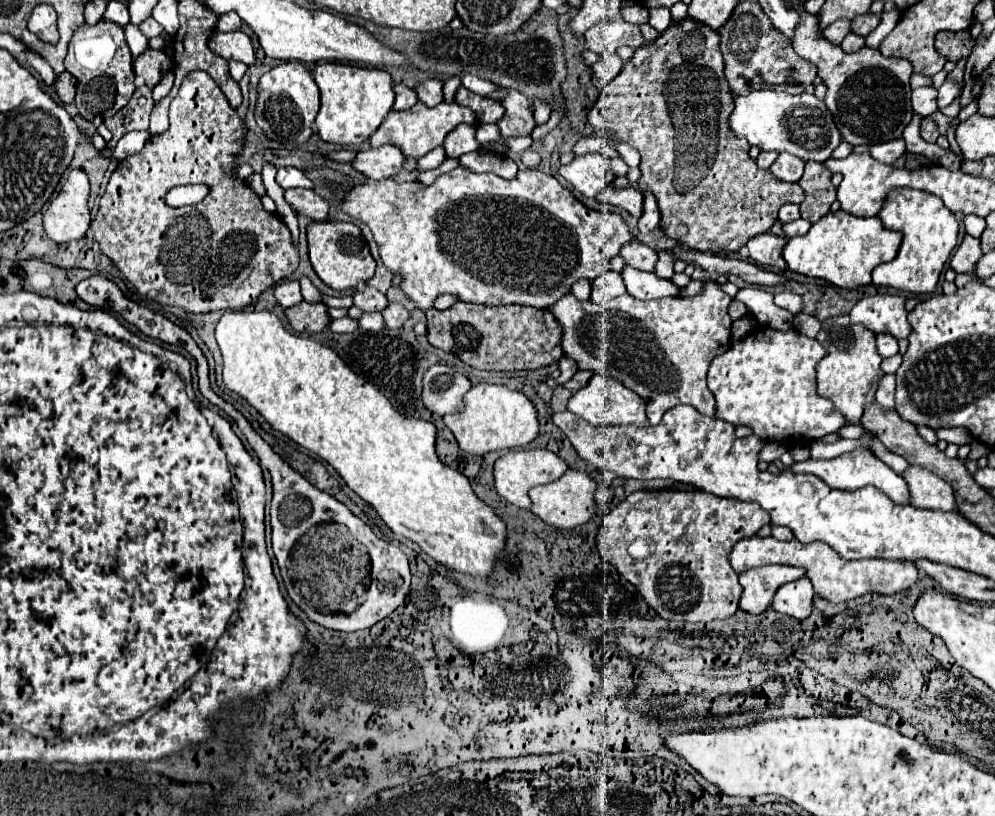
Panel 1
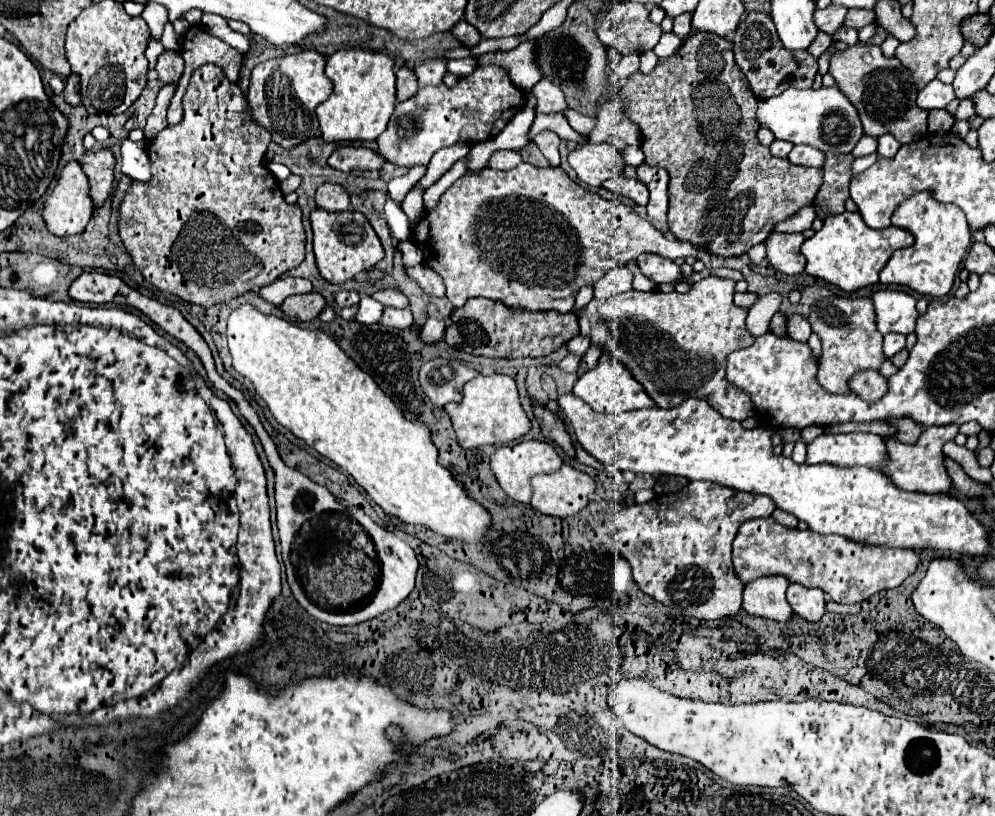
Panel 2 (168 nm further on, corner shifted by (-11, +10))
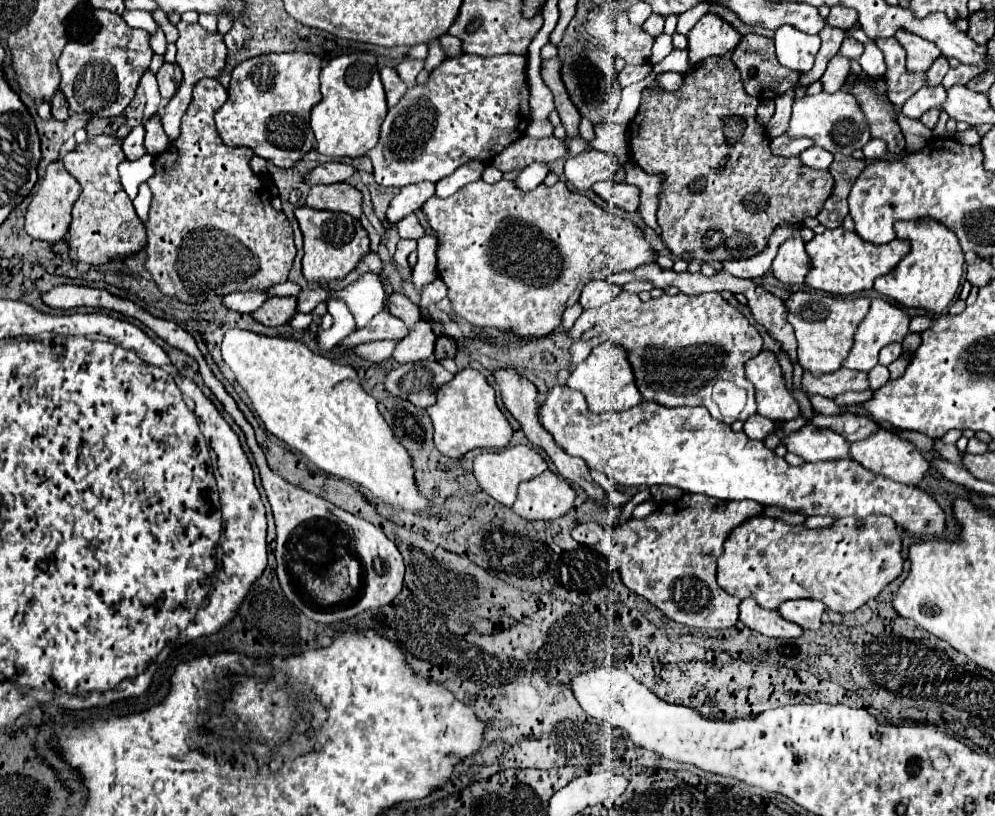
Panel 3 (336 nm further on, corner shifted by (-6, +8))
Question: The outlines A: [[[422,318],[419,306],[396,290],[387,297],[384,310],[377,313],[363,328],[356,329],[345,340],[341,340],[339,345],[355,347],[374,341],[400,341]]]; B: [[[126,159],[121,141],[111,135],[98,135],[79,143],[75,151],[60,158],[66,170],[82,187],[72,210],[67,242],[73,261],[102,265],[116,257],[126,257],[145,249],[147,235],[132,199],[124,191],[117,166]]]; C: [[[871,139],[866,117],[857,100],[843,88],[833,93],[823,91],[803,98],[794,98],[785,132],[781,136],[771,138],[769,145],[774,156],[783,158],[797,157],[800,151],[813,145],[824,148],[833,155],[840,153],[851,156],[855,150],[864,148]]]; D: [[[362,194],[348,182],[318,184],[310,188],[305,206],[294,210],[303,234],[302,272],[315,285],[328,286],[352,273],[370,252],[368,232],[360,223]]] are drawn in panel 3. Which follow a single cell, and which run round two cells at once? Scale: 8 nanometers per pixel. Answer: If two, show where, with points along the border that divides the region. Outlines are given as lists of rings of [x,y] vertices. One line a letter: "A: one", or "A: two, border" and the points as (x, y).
A: two, border (384, 309), (398, 317), (408, 329)
B: one
C: two, border (783, 135), (793, 138), (806, 137), (813, 144)
D: two, border (305, 206), (307, 205), (319, 210), (343, 211), (349, 215), (354, 215), (358, 219)

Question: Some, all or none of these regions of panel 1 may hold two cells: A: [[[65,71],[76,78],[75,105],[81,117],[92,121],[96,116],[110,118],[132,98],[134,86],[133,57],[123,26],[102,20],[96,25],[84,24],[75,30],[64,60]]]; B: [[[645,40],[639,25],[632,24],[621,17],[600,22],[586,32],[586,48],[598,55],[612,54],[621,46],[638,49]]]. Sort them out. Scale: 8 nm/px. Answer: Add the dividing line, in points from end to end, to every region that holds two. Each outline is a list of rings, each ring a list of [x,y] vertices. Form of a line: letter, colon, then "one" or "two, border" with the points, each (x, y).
A: one
B: one

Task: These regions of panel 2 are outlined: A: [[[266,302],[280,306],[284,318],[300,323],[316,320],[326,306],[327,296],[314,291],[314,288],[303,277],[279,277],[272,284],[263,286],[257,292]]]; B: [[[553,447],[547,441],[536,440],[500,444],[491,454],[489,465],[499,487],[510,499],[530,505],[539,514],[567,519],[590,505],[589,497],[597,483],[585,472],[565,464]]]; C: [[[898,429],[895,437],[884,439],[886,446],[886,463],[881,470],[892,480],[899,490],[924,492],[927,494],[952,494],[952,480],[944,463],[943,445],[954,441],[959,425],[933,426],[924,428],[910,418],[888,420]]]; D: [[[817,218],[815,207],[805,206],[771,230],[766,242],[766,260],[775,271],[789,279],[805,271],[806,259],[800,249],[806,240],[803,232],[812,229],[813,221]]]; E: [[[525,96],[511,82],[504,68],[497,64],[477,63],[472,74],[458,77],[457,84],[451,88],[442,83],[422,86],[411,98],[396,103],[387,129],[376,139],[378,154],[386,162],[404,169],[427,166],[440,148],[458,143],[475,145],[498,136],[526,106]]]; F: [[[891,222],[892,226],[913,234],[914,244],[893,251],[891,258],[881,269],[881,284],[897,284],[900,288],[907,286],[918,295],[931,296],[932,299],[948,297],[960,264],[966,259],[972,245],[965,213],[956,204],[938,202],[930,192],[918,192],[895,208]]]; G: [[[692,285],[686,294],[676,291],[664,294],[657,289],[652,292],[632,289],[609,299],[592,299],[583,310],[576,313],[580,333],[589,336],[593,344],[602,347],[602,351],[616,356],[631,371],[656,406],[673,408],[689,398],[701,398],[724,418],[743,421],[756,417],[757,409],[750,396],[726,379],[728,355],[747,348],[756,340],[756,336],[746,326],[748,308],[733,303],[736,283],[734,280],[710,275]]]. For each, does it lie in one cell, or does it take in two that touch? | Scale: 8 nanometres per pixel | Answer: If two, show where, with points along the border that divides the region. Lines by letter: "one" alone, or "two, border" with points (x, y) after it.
A: two, border (313, 291), (289, 295), (280, 305)
B: two, border (563, 462), (550, 473), (541, 473), (530, 478), (530, 504)
C: two, border (924, 428), (913, 442), (901, 442), (893, 437)
D: two, border (771, 233), (787, 233), (802, 233)
E: one
F: one
G: one

